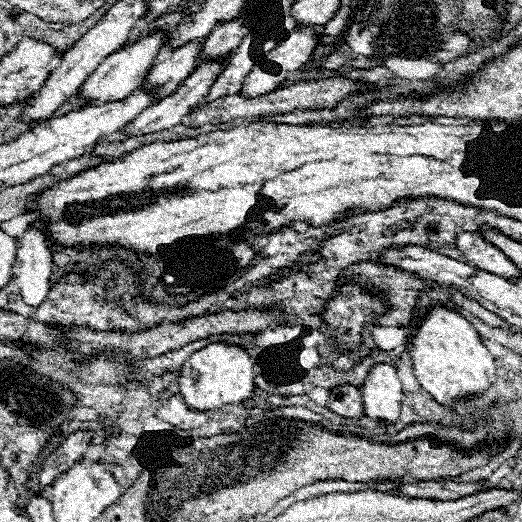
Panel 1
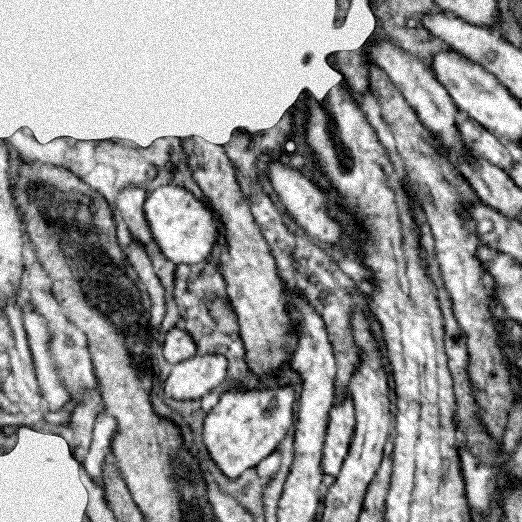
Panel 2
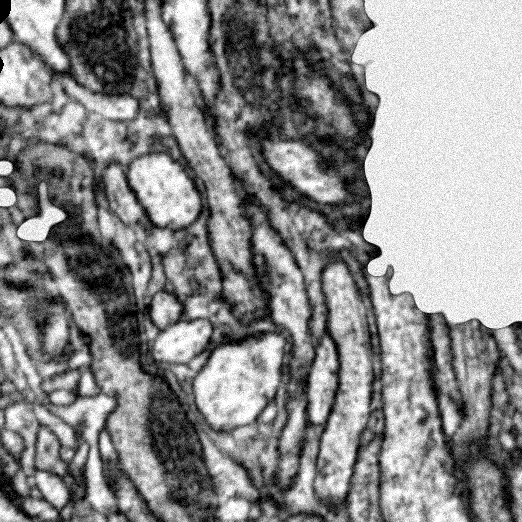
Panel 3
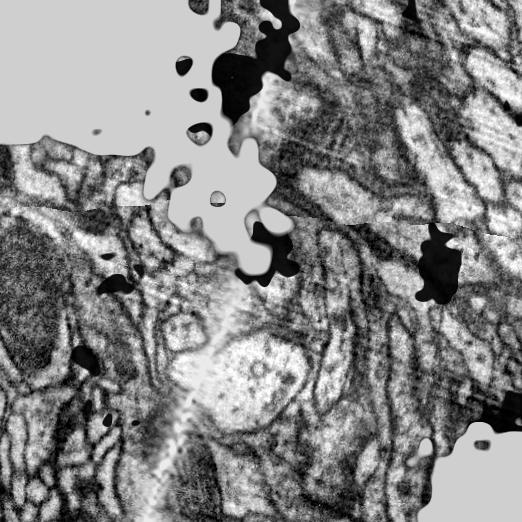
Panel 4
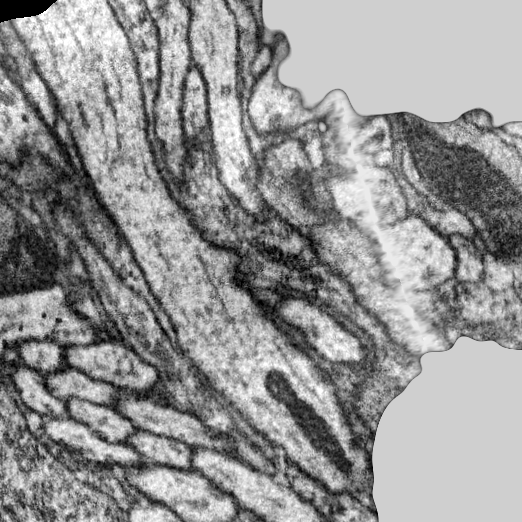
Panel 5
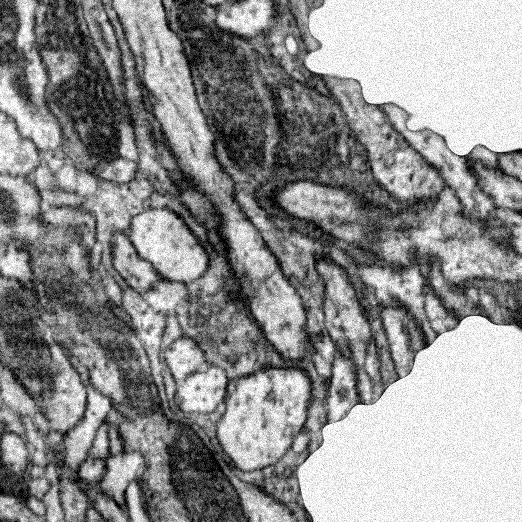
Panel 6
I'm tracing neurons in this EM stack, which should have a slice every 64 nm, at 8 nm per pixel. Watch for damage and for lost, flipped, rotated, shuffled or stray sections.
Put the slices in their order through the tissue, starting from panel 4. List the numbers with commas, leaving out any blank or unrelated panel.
4, 6, 3, 2, 5, 1

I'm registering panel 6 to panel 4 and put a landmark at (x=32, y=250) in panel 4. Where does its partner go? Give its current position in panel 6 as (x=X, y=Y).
(x=30, y=299)

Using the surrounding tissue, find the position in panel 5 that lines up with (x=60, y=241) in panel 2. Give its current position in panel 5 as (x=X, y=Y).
(x=519, y=202)

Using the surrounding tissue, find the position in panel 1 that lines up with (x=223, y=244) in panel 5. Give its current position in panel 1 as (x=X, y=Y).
(x=337, y=208)

